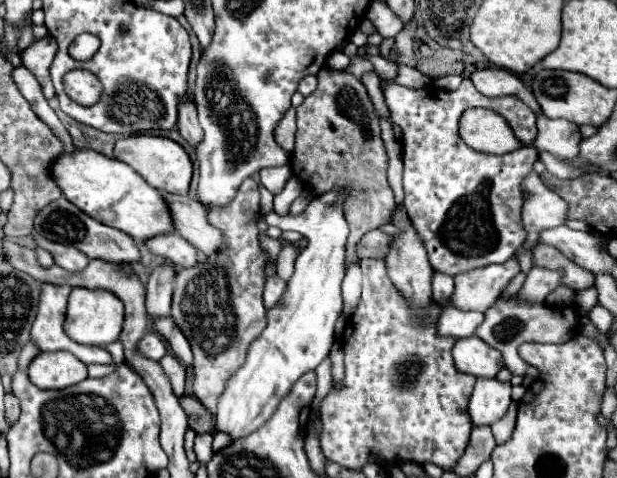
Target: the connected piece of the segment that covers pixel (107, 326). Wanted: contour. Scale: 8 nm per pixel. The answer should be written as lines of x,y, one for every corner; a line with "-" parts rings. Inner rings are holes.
72,288
70,302
68,302
68,314
66,314
66,322
64,322
64,330
72,340
76,340
80,344
88,344
88,346
106,346
106,344
118,340
122,322
124,322
124,304
112,292
90,290
90,288

